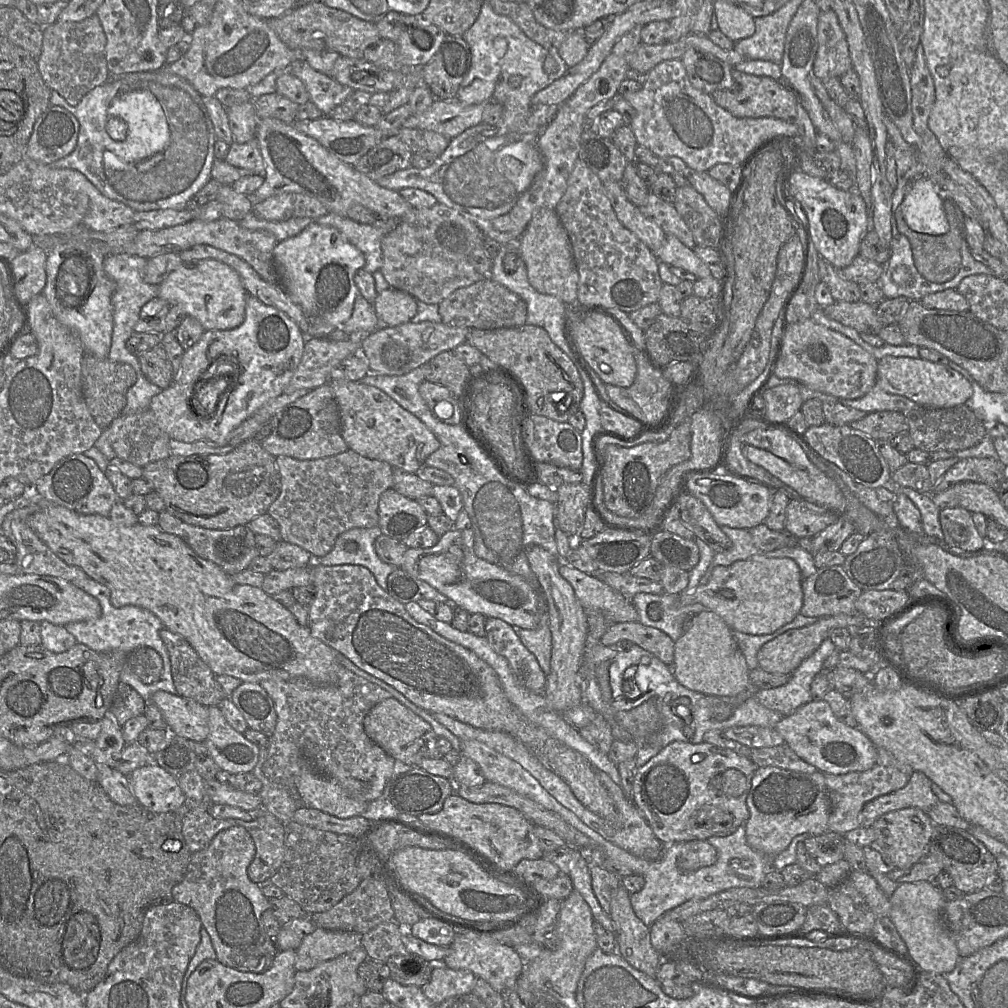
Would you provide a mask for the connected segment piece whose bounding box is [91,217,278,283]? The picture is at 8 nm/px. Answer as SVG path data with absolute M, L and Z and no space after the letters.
M225 217L205 222L192 220L185 224L176 225L160 230L139 231L135 239L124 246L110 246L106 242L92 240L92 248L101 252L105 257L117 254L129 254L144 257L146 259L172 252L179 253L195 245L204 244L233 254L247 262L262 279L269 283L278 283L273 250L278 241L275 236L265 230L250 230L240 225L238 221Z

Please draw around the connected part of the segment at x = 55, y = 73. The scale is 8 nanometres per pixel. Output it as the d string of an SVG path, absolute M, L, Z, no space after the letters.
M96 15L79 22L55 22L43 27L42 50L37 66L44 83L68 104L76 106L87 93L111 78L105 45L106 37Z

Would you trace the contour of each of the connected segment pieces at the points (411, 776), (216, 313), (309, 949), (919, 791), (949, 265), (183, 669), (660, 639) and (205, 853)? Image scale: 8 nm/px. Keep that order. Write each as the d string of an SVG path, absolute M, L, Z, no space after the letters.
M419 767L392 777L389 787L395 808L413 816L439 812L446 798L456 791L452 779L432 775Z
M201 259L185 262L159 284L158 297L170 305L181 306L188 316L197 319L205 331L231 330L245 319L247 292L239 275L230 266L215 260Z
M316 927L296 949L295 971L308 971L322 962L352 952L362 946L362 935Z
M914 771L903 788L867 802L859 814L859 825L871 827L881 815L903 808L916 807L928 813L940 801L931 784L932 781L923 772Z
M894 149L897 168L897 186L893 191L891 211L891 256L878 279L885 298L906 297L911 301L920 301L925 295L943 290L957 289L960 282L971 275L984 274L994 276L992 270L976 261L966 242L963 230L965 215L957 204L941 189L942 175L940 162L932 162L921 151Z
M163 628L160 637L170 656L177 694L206 707L218 706L226 696L209 666L181 635Z
M640 622L616 623L601 638L601 643L605 646L613 646L622 641L638 645L668 666L674 664L675 642L659 629Z
M242 826L219 832L208 847L192 853L183 880L172 889L172 900L196 911L211 938L218 962L241 972L263 973L271 967L277 954L277 946L266 934L262 922L263 913L269 909L269 899L263 894L261 885L253 882L248 876L248 867L255 853L253 838Z

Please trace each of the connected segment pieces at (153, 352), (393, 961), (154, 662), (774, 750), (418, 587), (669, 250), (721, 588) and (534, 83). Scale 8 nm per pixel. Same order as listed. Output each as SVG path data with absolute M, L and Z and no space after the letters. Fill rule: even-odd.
M158 345L138 356L143 375L161 389L173 382L173 366L163 346Z
M406 952L396 954L386 961L389 978L404 986L426 986L431 978L433 965L422 957Z
M137 648L128 654L126 665L144 684L155 684L163 674L163 661L152 648Z
M786 743L773 747L751 748L750 758L757 768L775 766L803 773L812 773L817 770L801 759Z
M401 568L394 569L388 576L387 592L403 605L422 599L450 603L449 599L434 587Z
M666 235L662 246L654 253L659 261L682 268L697 278L711 276L707 265L674 235Z
M754 555L729 566L715 567L705 585L699 585L689 595L682 592L676 603L681 607L701 603L720 616L731 630L751 635L771 634L800 614L802 580L800 568L793 559Z
M484 1L478 18L462 37L471 49L472 64L461 87L471 85L478 78L493 84L494 92L491 101L503 108L501 118L495 125L480 123L451 139L446 150L430 167L418 169L410 166L379 178L376 182L381 187L398 192L403 188L424 190L433 195L437 202L458 211L465 218L477 224L484 232L490 230L490 223L493 219L511 211L520 196L530 187L535 175L543 168L543 158L537 147L537 139L543 129L528 125L528 117L532 109L531 101L537 92L562 77L569 67L559 55L556 47L544 47L537 44L528 38L511 19L496 14L487 1ZM498 36L505 37L508 42L507 51L502 57L497 57L493 51L493 42ZM547 58L553 58L557 64L557 69L553 73L546 73L544 70ZM513 75L521 76L522 82L518 88L512 88L509 84L509 79Z

